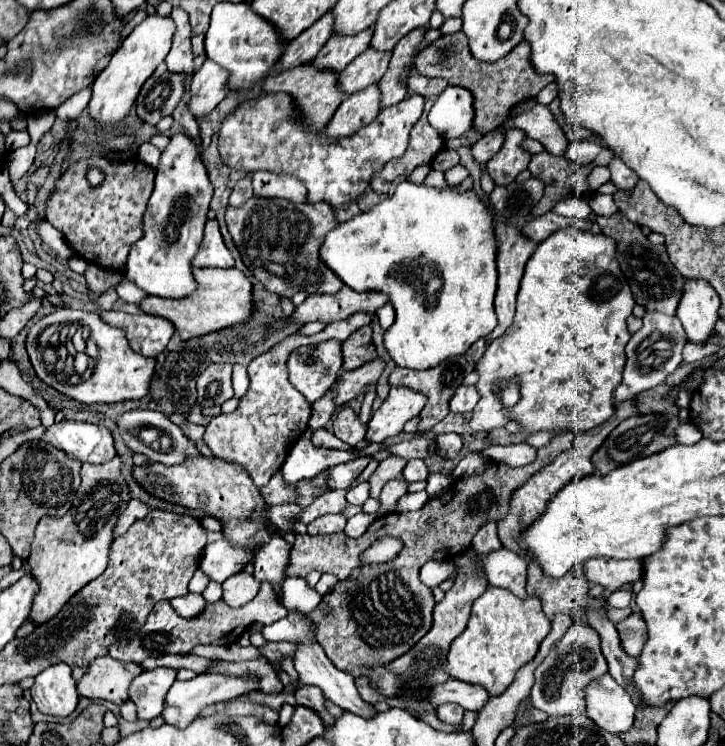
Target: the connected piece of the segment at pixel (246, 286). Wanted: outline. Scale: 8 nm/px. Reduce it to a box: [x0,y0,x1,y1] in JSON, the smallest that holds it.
[140,268,256,340]

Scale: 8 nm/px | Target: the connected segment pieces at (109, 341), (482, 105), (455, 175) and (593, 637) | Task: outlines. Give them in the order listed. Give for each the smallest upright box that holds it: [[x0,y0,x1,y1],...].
[[26,307,156,404],[416,32,554,134],[444,164,468,186],[532,622,608,716]]

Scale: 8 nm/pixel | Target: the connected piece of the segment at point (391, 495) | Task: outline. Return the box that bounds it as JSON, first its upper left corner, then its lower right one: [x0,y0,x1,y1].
[378,478,406,514]

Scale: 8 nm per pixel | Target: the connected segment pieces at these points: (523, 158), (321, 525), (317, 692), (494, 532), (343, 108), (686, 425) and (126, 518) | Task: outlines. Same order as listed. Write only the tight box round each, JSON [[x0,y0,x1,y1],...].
[[486,128,532,186],[308,514,346,534],[296,684,334,726],[472,522,502,554],[326,84,380,140],[676,422,702,444],[116,498,152,536]]

